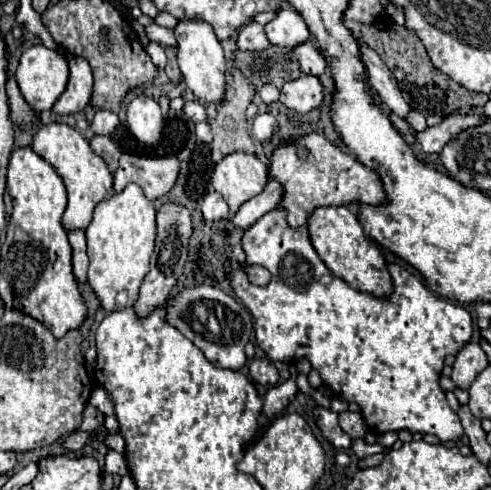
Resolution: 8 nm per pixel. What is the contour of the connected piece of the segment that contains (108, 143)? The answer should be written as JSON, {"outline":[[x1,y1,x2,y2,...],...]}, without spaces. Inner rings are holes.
{"outline":[[94,136,92,140,90,140,90,146,92,146,92,150,106,162,106,166,108,166,108,170,110,172,114,172,116,168,118,168,118,158,120,158,120,148,112,142,112,138,110,136]]}

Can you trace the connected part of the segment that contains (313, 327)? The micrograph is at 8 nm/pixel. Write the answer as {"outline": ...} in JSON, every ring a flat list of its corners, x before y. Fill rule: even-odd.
{"outline":[[282,208,264,214,254,226,250,226,244,232,242,246,246,252,246,264,232,274,230,286,242,304,252,312,256,342,270,356,270,360,292,364,308,358,334,398,360,406,366,428,376,436,408,430,410,434,434,434,442,442,460,442,464,430,458,414,452,412,446,402,446,394,440,388,440,372,444,356,454,356,462,344,472,338,472,318,462,306,436,296,420,278,406,272,406,268,398,264,388,266,394,286,390,296,378,298,374,294,354,290,344,280,336,278,320,260,310,244,306,226,290,228,286,224,286,212],[250,264,260,264,272,274,268,286,254,286,248,280,246,270]]}

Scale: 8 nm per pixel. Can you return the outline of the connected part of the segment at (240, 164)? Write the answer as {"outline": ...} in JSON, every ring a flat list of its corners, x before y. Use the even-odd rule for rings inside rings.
{"outline":[[232,152,214,166,212,186,222,194,230,206,230,212,236,212,240,204,260,194,268,182,266,166,248,152]]}

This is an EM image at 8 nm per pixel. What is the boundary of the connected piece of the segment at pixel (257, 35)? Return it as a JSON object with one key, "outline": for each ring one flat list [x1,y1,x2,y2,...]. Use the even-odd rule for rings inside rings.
{"outline":[[250,22,246,26,240,28,236,44,240,50,250,50,250,52,262,52,264,48,270,46,266,34,264,34,264,26,258,22]]}

